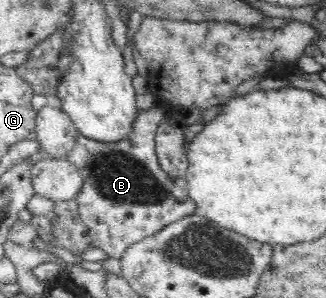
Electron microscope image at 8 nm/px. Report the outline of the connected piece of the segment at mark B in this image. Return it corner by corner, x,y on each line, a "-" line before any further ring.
155,104
151,109
137,113
126,136
110,142
91,139
79,132
73,147
63,155
72,166
75,166
76,172
83,180
83,185
75,196
80,220
88,228
92,245
99,247
108,257
120,259
132,243
153,235
168,223
179,221
196,211
196,203
190,196
186,178
170,176
161,167
155,151
157,131
165,117
163,107

